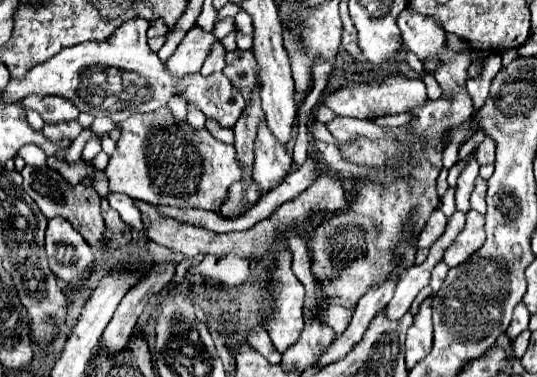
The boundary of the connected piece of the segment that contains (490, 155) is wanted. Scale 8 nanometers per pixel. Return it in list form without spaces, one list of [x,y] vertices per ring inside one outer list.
[[[485,138],[475,150],[475,160],[479,162],[479,166],[493,164],[495,162],[495,144],[491,144],[491,140]]]

